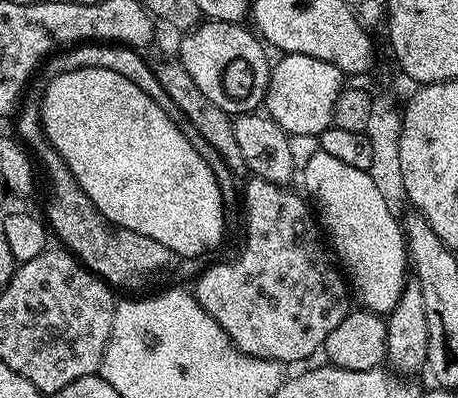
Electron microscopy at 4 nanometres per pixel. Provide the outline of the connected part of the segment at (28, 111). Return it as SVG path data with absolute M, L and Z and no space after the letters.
M38 104L22 106L19 117L18 140L29 150L30 156L43 168L47 176L47 213L45 221L50 232L59 236L58 244L66 252L76 256L91 272L102 277L112 290L143 289L139 291L155 291L168 284L167 276L171 273L173 254L169 247L149 239L145 235L137 235L137 231L122 229L105 215L97 211L97 207L85 195L81 183L69 171L63 156L52 147L41 128L41 109Z

